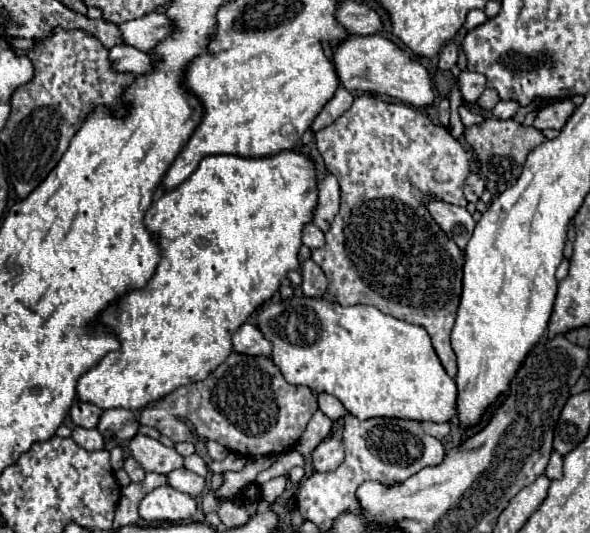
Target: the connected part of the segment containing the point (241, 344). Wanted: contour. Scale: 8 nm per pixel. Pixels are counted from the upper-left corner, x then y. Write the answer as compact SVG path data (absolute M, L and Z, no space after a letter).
M244 323L234 335L232 343L236 351L242 351L246 355L270 355L272 343L262 335L262 331L254 323Z

